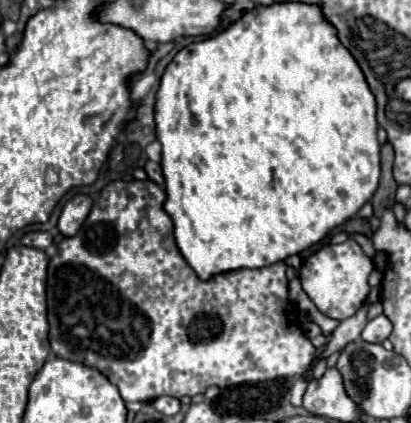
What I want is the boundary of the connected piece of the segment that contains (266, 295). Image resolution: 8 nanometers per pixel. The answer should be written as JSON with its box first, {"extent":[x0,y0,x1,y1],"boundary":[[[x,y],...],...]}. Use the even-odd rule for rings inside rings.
{"extent":[46,181,316,403],"boundary":[[[112,181],[108,183],[102,193],[98,203],[92,207],[90,215],[86,217],[84,225],[74,237],[64,237],[58,247],[56,255],[50,257],[48,265],[48,287],[46,287],[46,297],[48,297],[48,323],[50,323],[50,347],[54,355],[84,363],[88,367],[98,369],[106,379],[116,385],[122,393],[122,399],[126,403],[130,401],[142,401],[150,403],[162,395],[170,397],[194,397],[198,393],[204,393],[210,385],[216,385],[220,389],[240,385],[240,383],[258,383],[258,381],[272,381],[272,379],[294,379],[304,375],[308,365],[312,363],[316,355],[316,347],[310,343],[310,339],[302,333],[300,321],[298,321],[298,309],[292,305],[288,299],[288,277],[286,277],[286,263],[278,261],[268,267],[260,269],[238,269],[238,271],[228,271],[220,275],[212,275],[208,281],[202,281],[196,277],[192,267],[186,263],[182,253],[176,247],[176,241],[172,237],[172,219],[164,211],[164,201],[166,193],[160,189],[154,181]]]}

